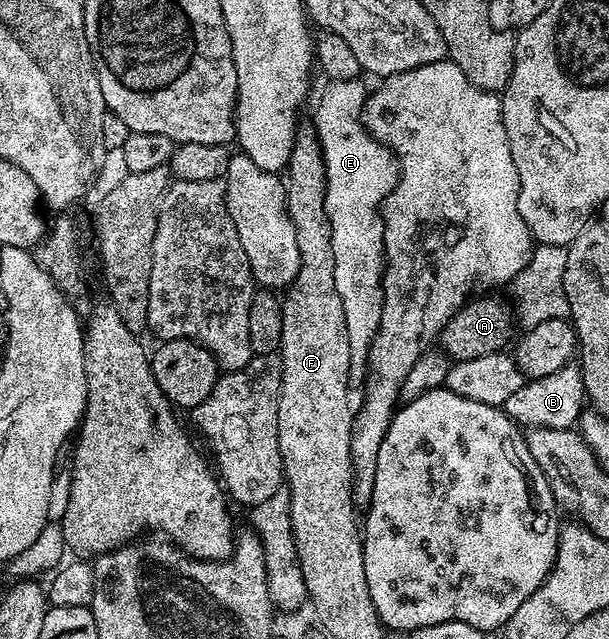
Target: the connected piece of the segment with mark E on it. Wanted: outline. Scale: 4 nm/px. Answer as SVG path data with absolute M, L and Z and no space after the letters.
M361 78L327 82L325 84L327 87L323 89L322 96L318 99L318 108L315 109L312 120L318 142L322 144L322 153L326 156L326 212L332 233L336 293L340 293L340 301L344 305L344 317L348 325L350 365L354 369L365 368L370 346L380 325L380 313L384 309L382 272L386 269L386 254L382 204L398 183L398 160L388 147L371 135L362 121L362 112L366 109L368 98L368 87L362 82Z

